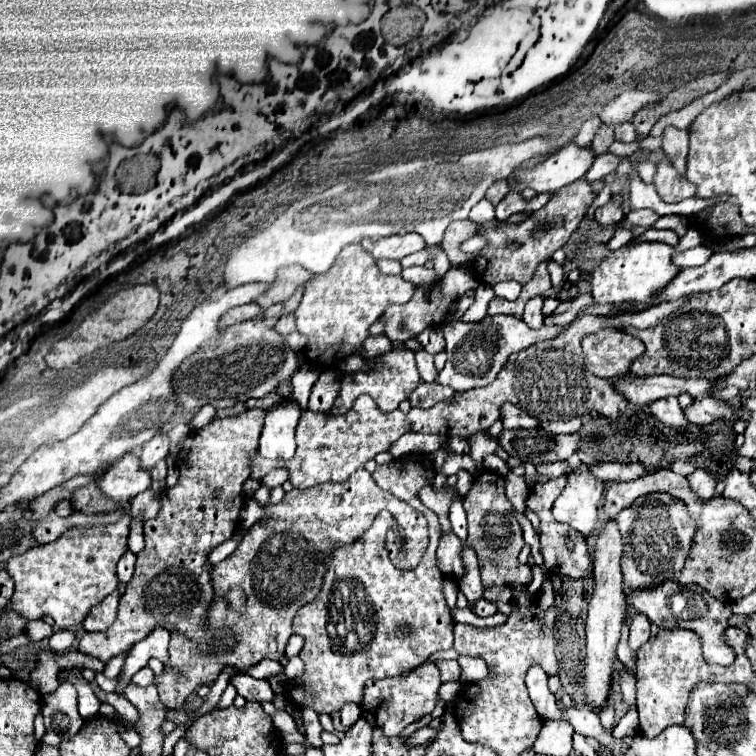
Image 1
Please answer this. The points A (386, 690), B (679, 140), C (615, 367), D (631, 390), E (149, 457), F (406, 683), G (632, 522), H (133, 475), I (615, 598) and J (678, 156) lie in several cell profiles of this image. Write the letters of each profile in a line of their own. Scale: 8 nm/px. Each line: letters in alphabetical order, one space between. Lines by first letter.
A F
B J
C
D
E
G
H
I

